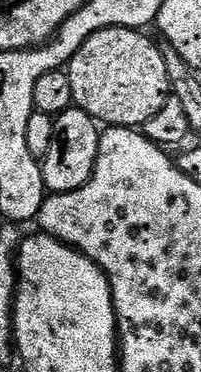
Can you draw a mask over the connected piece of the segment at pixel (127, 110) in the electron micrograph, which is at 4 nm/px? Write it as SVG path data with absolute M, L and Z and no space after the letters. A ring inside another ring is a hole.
M135 28L99 30L68 62L74 105L102 125L140 129L170 99L167 62L160 47L145 35Z

